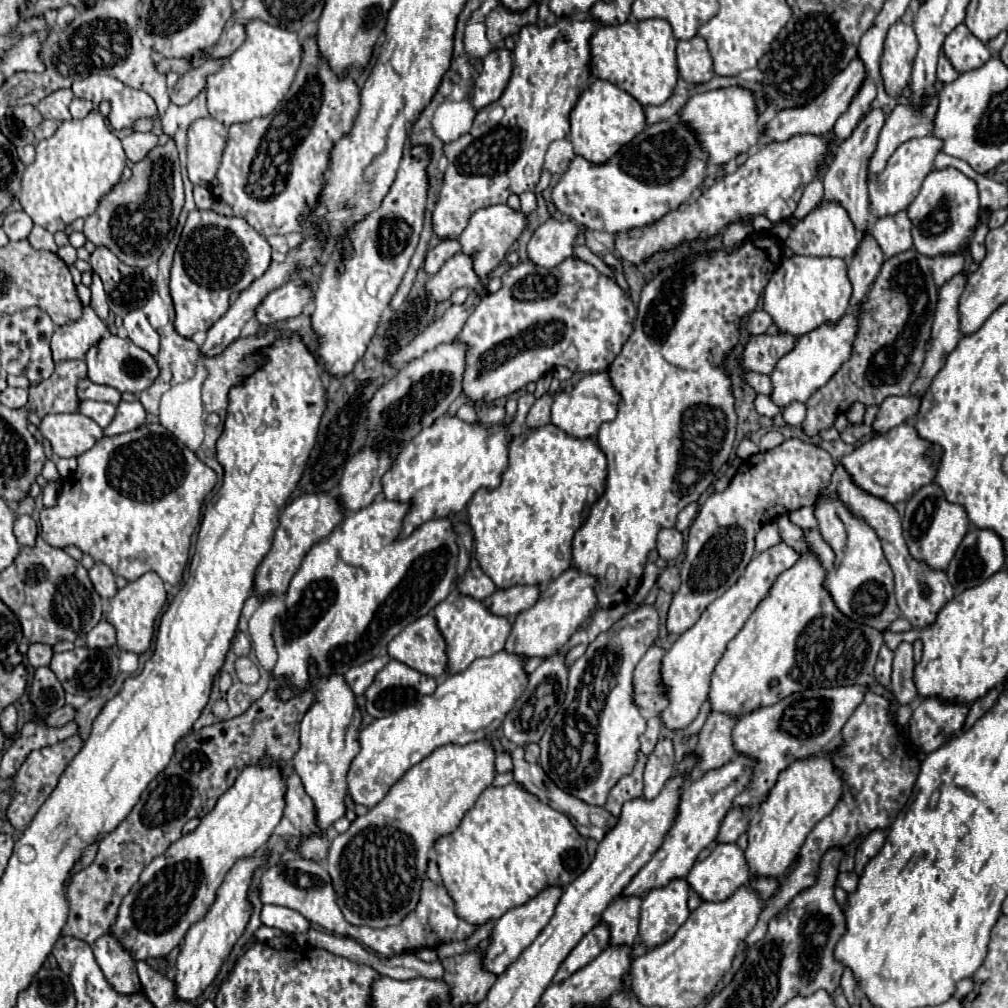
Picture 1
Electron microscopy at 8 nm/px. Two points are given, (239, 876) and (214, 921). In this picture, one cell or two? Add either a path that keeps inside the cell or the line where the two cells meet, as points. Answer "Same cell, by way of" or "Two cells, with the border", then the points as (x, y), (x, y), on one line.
Same cell, by way of (213, 920)

